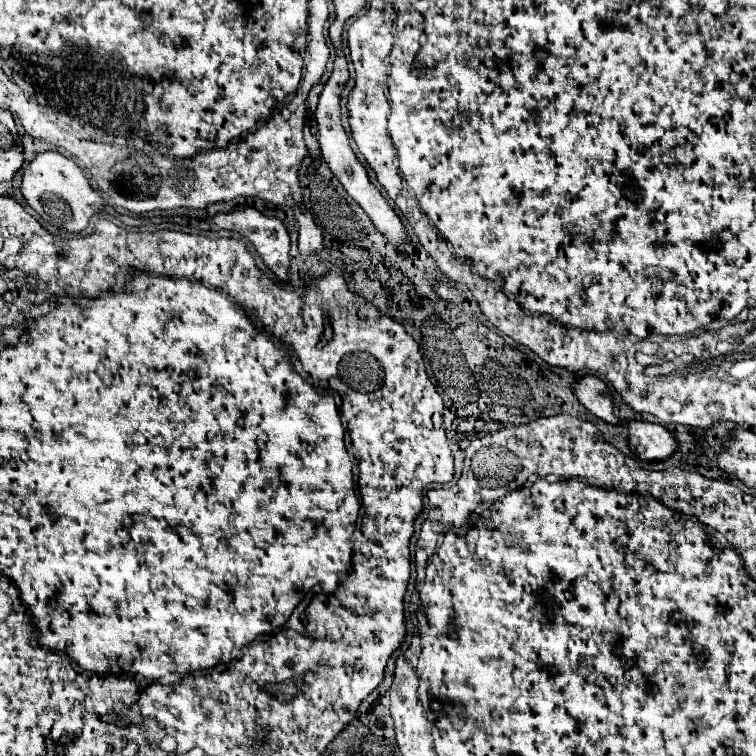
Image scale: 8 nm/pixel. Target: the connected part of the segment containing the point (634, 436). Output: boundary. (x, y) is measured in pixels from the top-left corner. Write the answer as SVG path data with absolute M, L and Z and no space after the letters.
M629 420L629 450L643 462L663 460L677 448L675 436L659 424Z

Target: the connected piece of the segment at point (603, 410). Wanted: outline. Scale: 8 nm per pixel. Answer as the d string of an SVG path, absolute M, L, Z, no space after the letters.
M593 374L581 376L577 382L573 382L573 394L599 420L603 420L607 424L619 424L619 418L613 412L611 394L605 388L601 378L597 378Z

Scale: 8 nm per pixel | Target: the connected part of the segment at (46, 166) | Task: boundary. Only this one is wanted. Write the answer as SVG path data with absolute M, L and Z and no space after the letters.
M41 152L29 162L23 172L21 194L45 222L65 226L69 232L81 232L89 224L91 216L103 208L103 198L91 188L81 168L59 152Z

